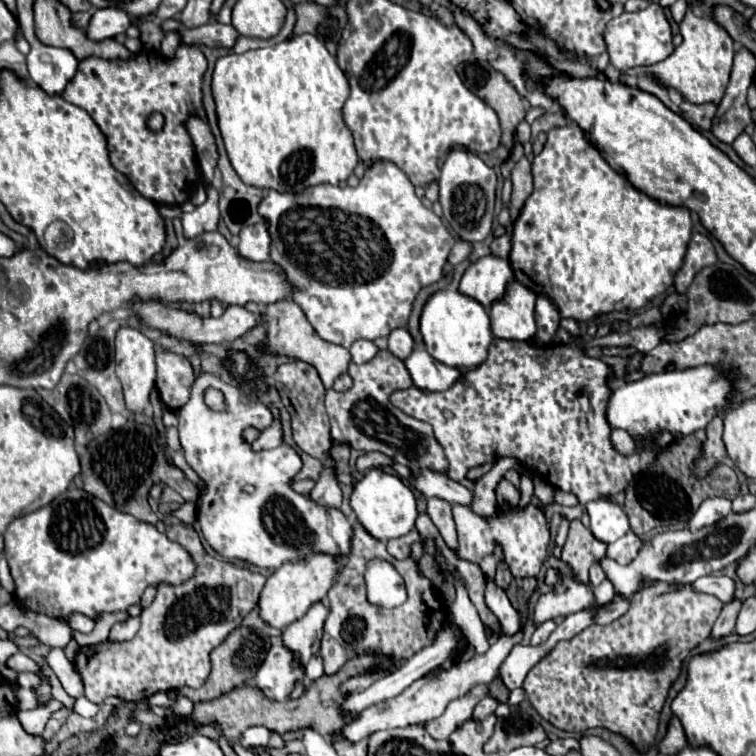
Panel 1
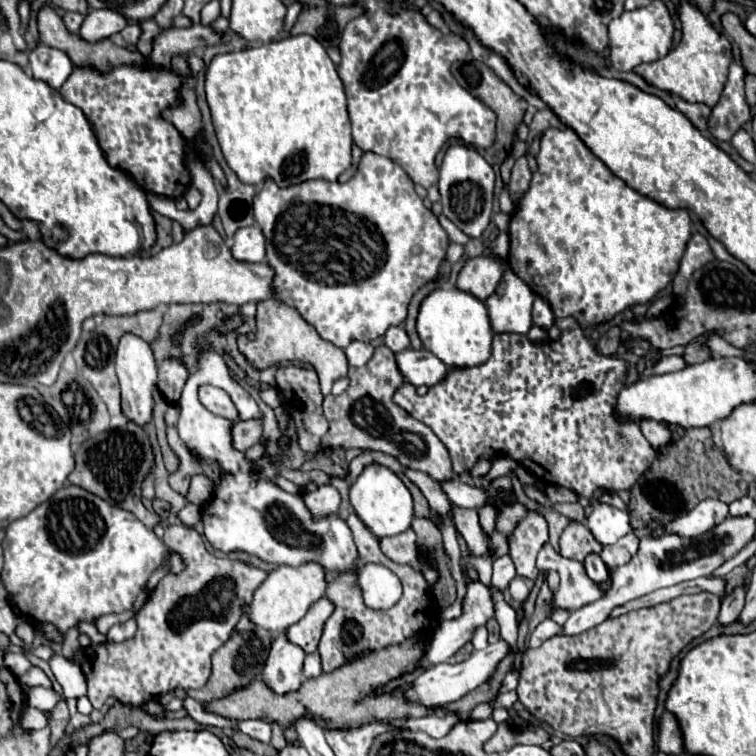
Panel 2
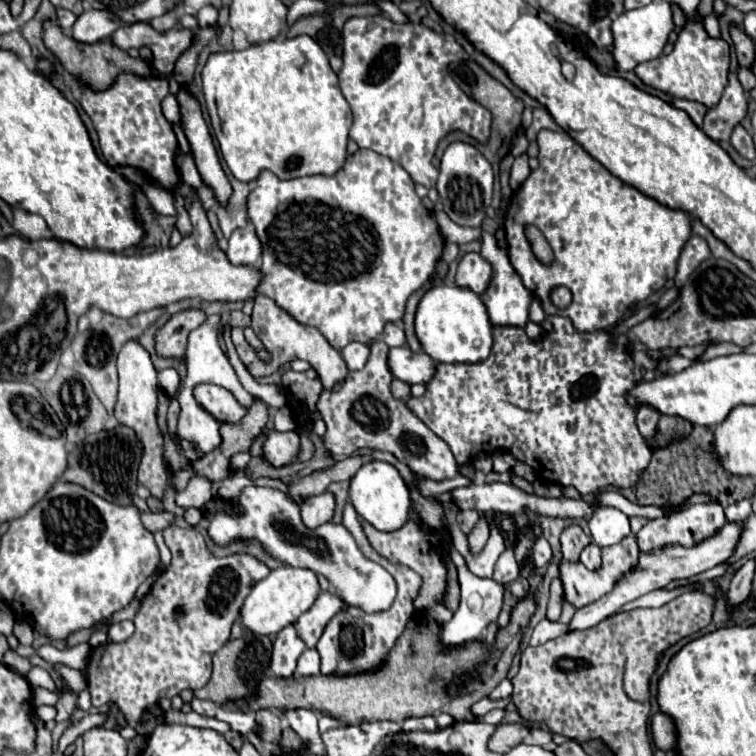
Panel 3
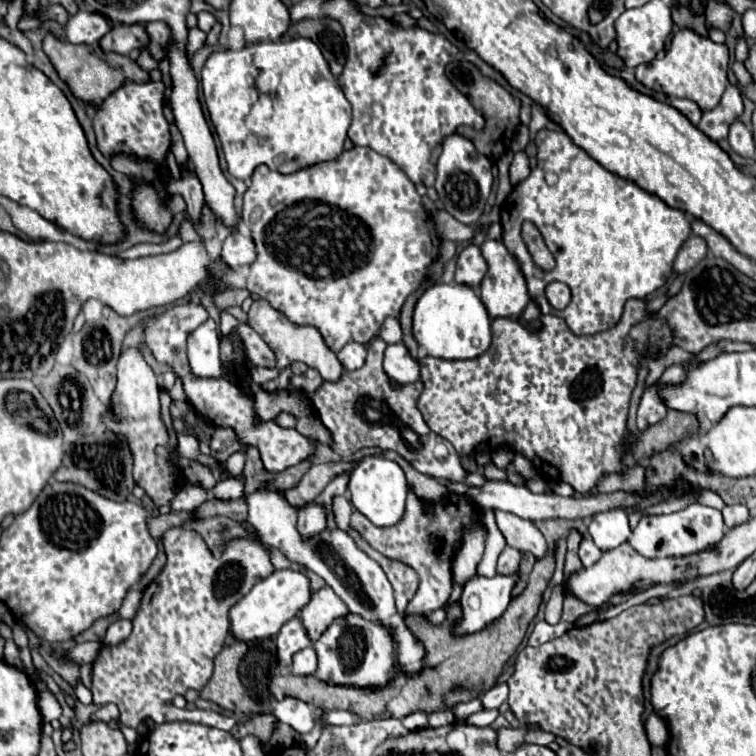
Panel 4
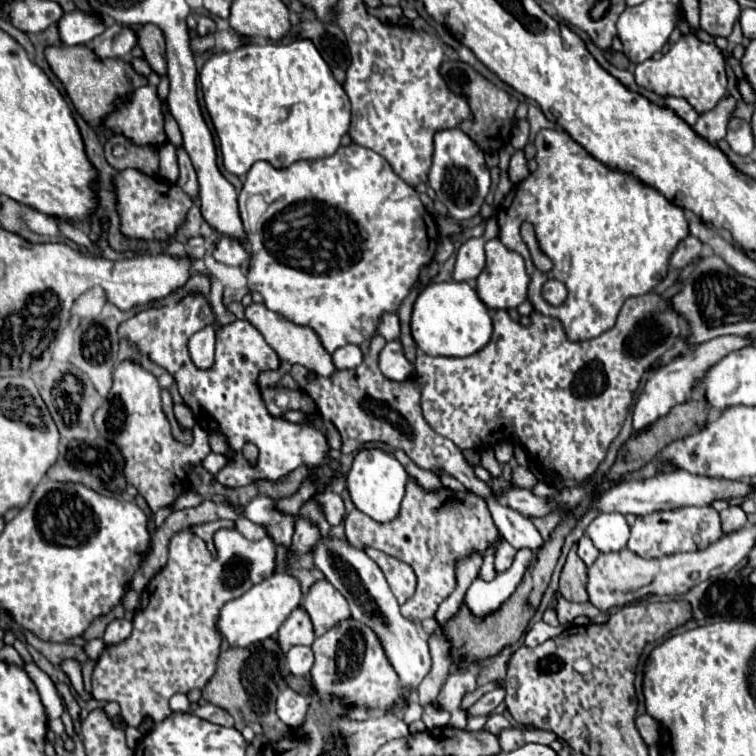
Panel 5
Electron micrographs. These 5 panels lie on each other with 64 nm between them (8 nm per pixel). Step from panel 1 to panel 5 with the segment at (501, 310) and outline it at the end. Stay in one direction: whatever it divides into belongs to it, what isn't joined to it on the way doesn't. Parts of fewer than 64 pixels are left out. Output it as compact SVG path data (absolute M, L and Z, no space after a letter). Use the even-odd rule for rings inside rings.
M498 238L488 240L486 242L486 266L480 272L480 276L476 278L476 292L478 292L480 300L492 310L516 308L518 304L522 304L522 300L526 300L528 282L530 282L530 278L524 268L524 258L518 252L508 250Z

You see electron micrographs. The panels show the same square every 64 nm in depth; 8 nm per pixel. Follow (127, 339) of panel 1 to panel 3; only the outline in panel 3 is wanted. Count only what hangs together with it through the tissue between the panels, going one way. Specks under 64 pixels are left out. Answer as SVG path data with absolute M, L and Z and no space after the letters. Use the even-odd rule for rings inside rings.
M134 340L126 342L124 348L118 354L118 376L120 376L120 388L118 388L118 400L114 406L114 418L120 426L128 426L136 432L138 444L142 448L142 458L138 466L138 482L144 484L154 498L162 500L166 486L168 486L168 470L164 466L164 440L156 422L156 408L158 408L158 382L156 382L156 370L152 366L150 354Z

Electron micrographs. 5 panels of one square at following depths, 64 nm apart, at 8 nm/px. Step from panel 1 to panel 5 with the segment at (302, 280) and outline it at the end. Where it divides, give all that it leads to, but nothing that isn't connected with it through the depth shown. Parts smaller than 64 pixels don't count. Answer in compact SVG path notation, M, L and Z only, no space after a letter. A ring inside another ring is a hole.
M354 142L350 146L340 146L328 158L302 160L302 162L294 162L288 168L274 168L270 162L264 162L264 160L256 162L246 174L246 180L244 180L240 196L238 196L238 204L240 204L240 214L242 214L246 234L248 234L248 242L250 242L250 254L252 254L250 256L250 272L248 272L250 292L262 294L266 308L270 308L272 312L284 316L286 320L290 320L290 322L294 322L298 326L312 328L316 332L318 340L322 342L324 350L328 350L328 352L334 352L336 348L342 348L346 344L356 344L358 346L364 340L370 340L374 336L376 328L378 328L380 316L384 312L396 312L398 310L398 304L408 296L408 292L416 284L420 268L426 266L432 260L434 250L436 250L436 238L438 238L436 224L434 224L432 214L428 214L424 204L420 202L416 190L412 186L408 186L398 174L394 174L390 164L380 154L376 154L374 150L362 148L362 146L354 144ZM252 194L262 194L264 200L268 202L268 210L262 214L262 218L258 222L258 228L248 234L248 218L246 218L246 204L244 202Z

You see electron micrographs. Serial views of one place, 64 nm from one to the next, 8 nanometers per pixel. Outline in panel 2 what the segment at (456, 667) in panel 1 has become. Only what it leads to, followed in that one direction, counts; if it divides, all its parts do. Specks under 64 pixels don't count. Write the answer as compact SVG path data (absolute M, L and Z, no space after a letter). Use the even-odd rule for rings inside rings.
M498 640L496 644L490 644L486 650L472 652L472 656L468 660L464 660L464 662L458 662L458 664L450 664L450 662L436 664L434 668L428 668L426 672L422 672L414 680L414 684L406 692L406 698L412 700L412 702L422 702L428 708L434 708L438 716L442 716L442 708L440 706L444 706L448 702L454 702L454 700L460 700L464 694L468 694L474 688L478 688L480 684L484 684L494 674L494 668L506 656L506 652L508 652L508 644L504 640Z

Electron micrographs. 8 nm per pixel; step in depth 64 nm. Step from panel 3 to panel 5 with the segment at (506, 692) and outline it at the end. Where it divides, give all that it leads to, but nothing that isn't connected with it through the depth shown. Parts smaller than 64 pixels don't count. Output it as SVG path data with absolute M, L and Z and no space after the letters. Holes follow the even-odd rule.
M494 688L494 690L486 692L476 704L472 704L472 706L466 710L466 716L472 718L472 716L490 714L500 702L504 702L504 690L502 690L502 688Z

